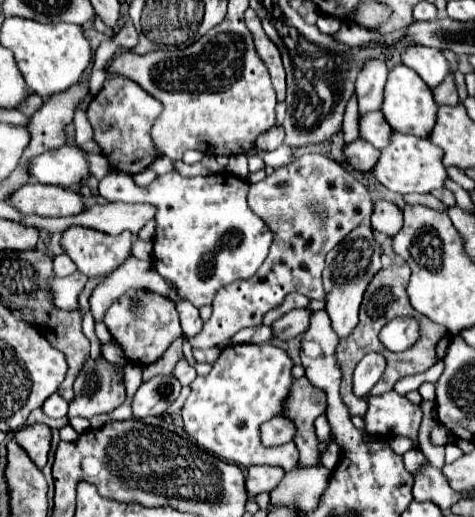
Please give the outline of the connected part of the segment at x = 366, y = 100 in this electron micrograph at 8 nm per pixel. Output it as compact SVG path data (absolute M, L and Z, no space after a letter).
M367 62L367 66L363 66L363 70L359 70L357 82L355 82L359 114L381 108L387 72L389 72L389 68L383 66L383 62Z

